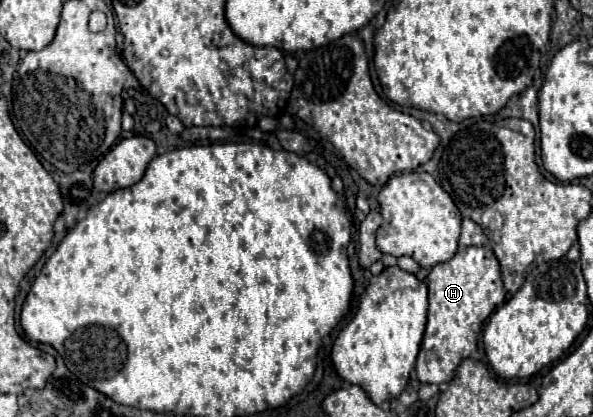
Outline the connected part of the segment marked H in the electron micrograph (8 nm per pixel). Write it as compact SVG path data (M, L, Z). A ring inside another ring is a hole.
M459 247L453 259L439 263L427 277L429 317L417 357L417 377L421 383L449 383L457 365L475 349L485 319L505 301L499 261L491 247Z

